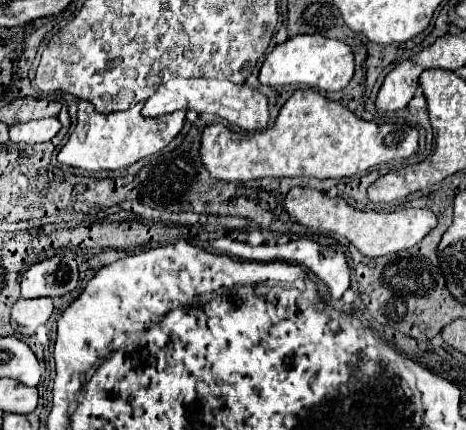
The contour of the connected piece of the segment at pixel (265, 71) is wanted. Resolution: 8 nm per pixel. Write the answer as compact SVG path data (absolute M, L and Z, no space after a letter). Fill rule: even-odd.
M295 35L285 43L273 47L273 51L265 57L259 81L263 85L281 87L281 85L305 85L317 91L341 91L353 77L353 51L347 43L337 39L327 39L321 35Z

